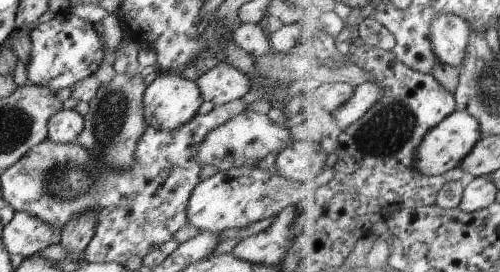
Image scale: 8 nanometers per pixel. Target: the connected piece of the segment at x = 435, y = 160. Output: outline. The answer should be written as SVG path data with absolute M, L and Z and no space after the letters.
M456 110L424 138L416 153L416 170L419 170L420 174L433 177L448 174L452 169L460 166L481 138L482 130L476 118L468 114L468 111Z

